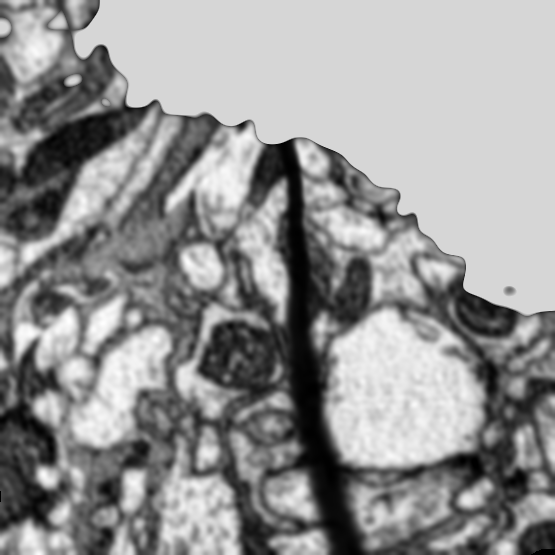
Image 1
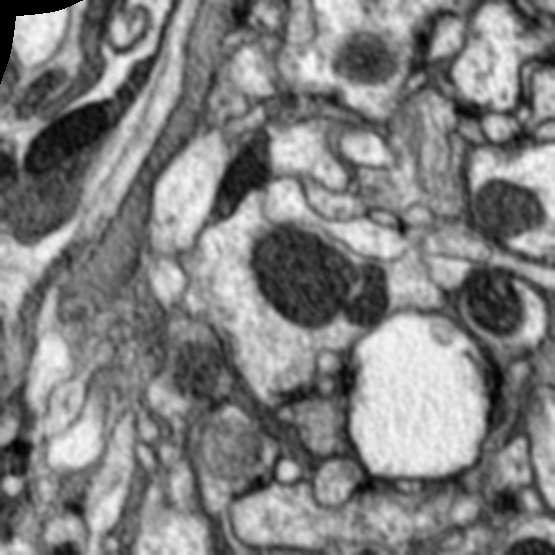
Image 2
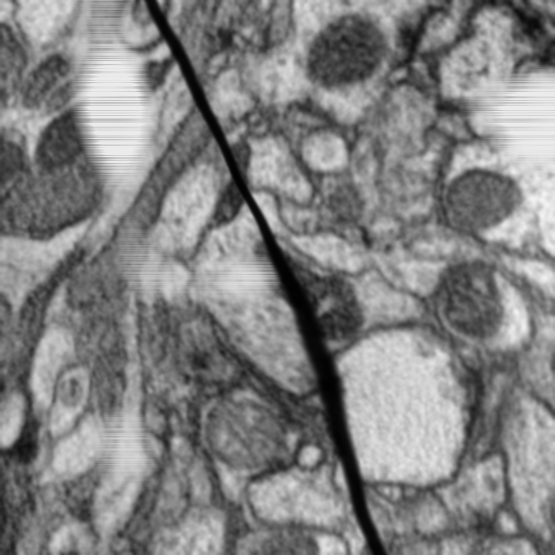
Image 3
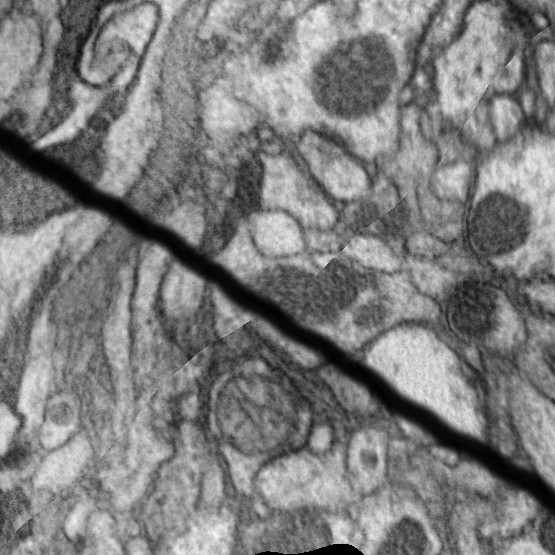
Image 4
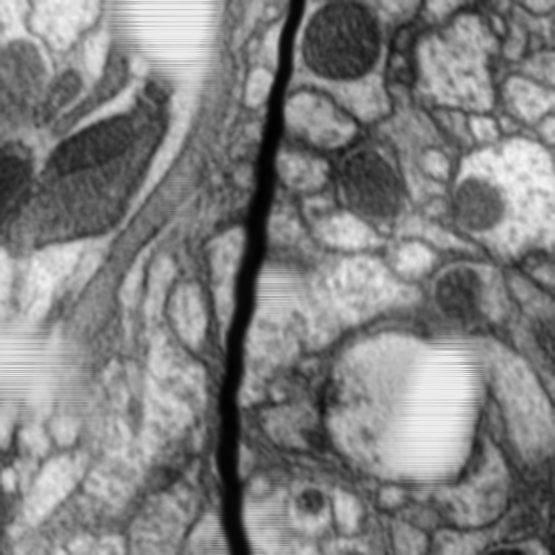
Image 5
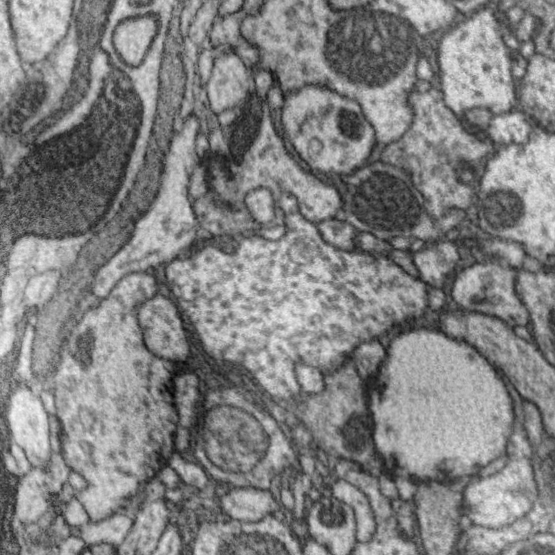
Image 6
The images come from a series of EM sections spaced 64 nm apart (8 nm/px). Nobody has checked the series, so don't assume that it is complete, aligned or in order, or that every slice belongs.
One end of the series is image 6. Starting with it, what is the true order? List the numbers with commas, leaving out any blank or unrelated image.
6, 5, 4, 3, 2, 1

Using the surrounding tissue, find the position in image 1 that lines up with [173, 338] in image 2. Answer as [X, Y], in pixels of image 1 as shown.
[214, 330]

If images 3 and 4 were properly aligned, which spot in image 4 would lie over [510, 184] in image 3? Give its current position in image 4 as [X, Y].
[527, 213]

